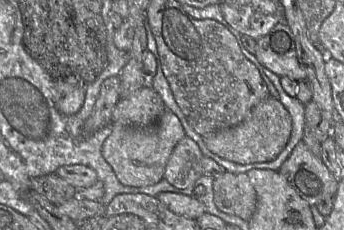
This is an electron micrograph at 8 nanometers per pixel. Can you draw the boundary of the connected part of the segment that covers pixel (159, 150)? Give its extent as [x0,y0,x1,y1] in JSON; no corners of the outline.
[102,108,185,187]

